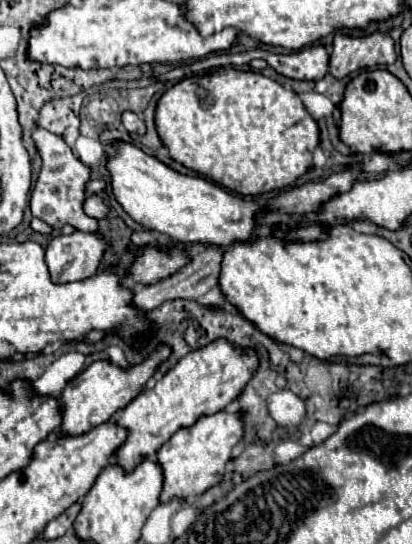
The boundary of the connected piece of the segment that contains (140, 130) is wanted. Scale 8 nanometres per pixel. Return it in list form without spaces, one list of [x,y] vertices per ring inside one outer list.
[[[123,112],[123,126],[131,134],[145,134],[143,120],[137,114],[133,114],[133,112]]]

